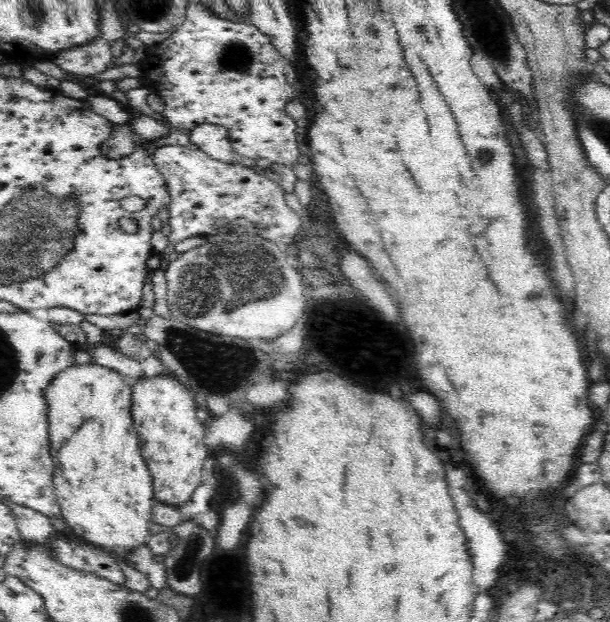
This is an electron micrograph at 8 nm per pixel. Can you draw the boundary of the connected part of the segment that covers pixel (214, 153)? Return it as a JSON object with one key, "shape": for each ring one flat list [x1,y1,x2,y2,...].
{"shape":[[200,124,194,130,188,132,190,142,196,144,197,148,203,150,208,156,228,163,238,163,242,166,254,167,253,158,240,157,233,149,231,140,228,138,228,129,216,124]]}

